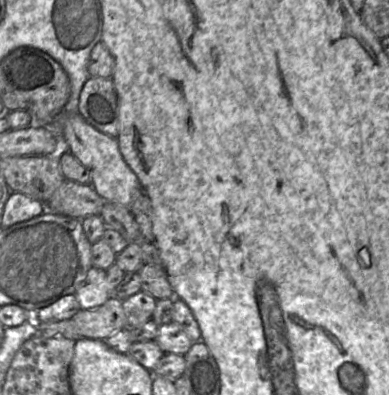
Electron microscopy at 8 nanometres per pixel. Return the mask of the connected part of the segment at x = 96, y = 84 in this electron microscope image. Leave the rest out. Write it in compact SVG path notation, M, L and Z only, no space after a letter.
M89 77L80 96L77 111L99 132L117 138L117 94L111 78Z

